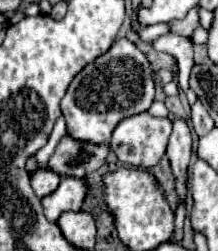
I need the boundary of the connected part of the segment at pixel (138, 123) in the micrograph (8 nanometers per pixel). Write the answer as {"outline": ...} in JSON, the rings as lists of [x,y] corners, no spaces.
{"outline":[[[137,113],[125,117],[113,131],[109,147],[123,163],[151,169],[163,157],[171,135],[171,119]]]}

